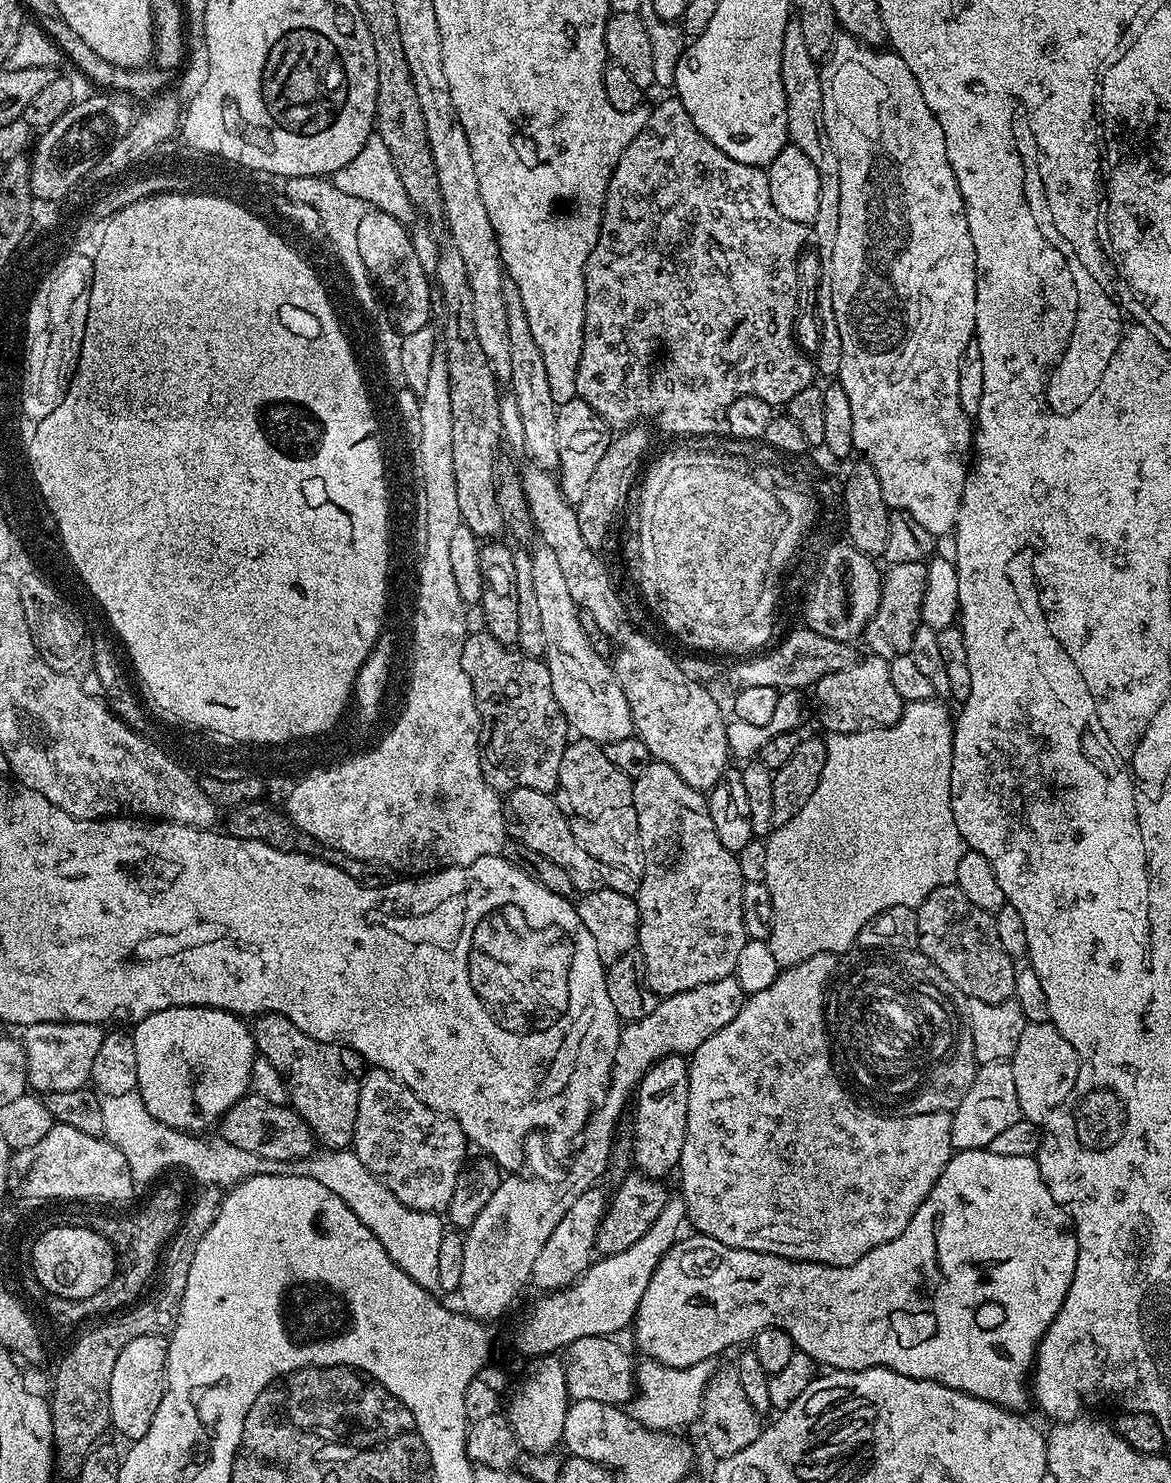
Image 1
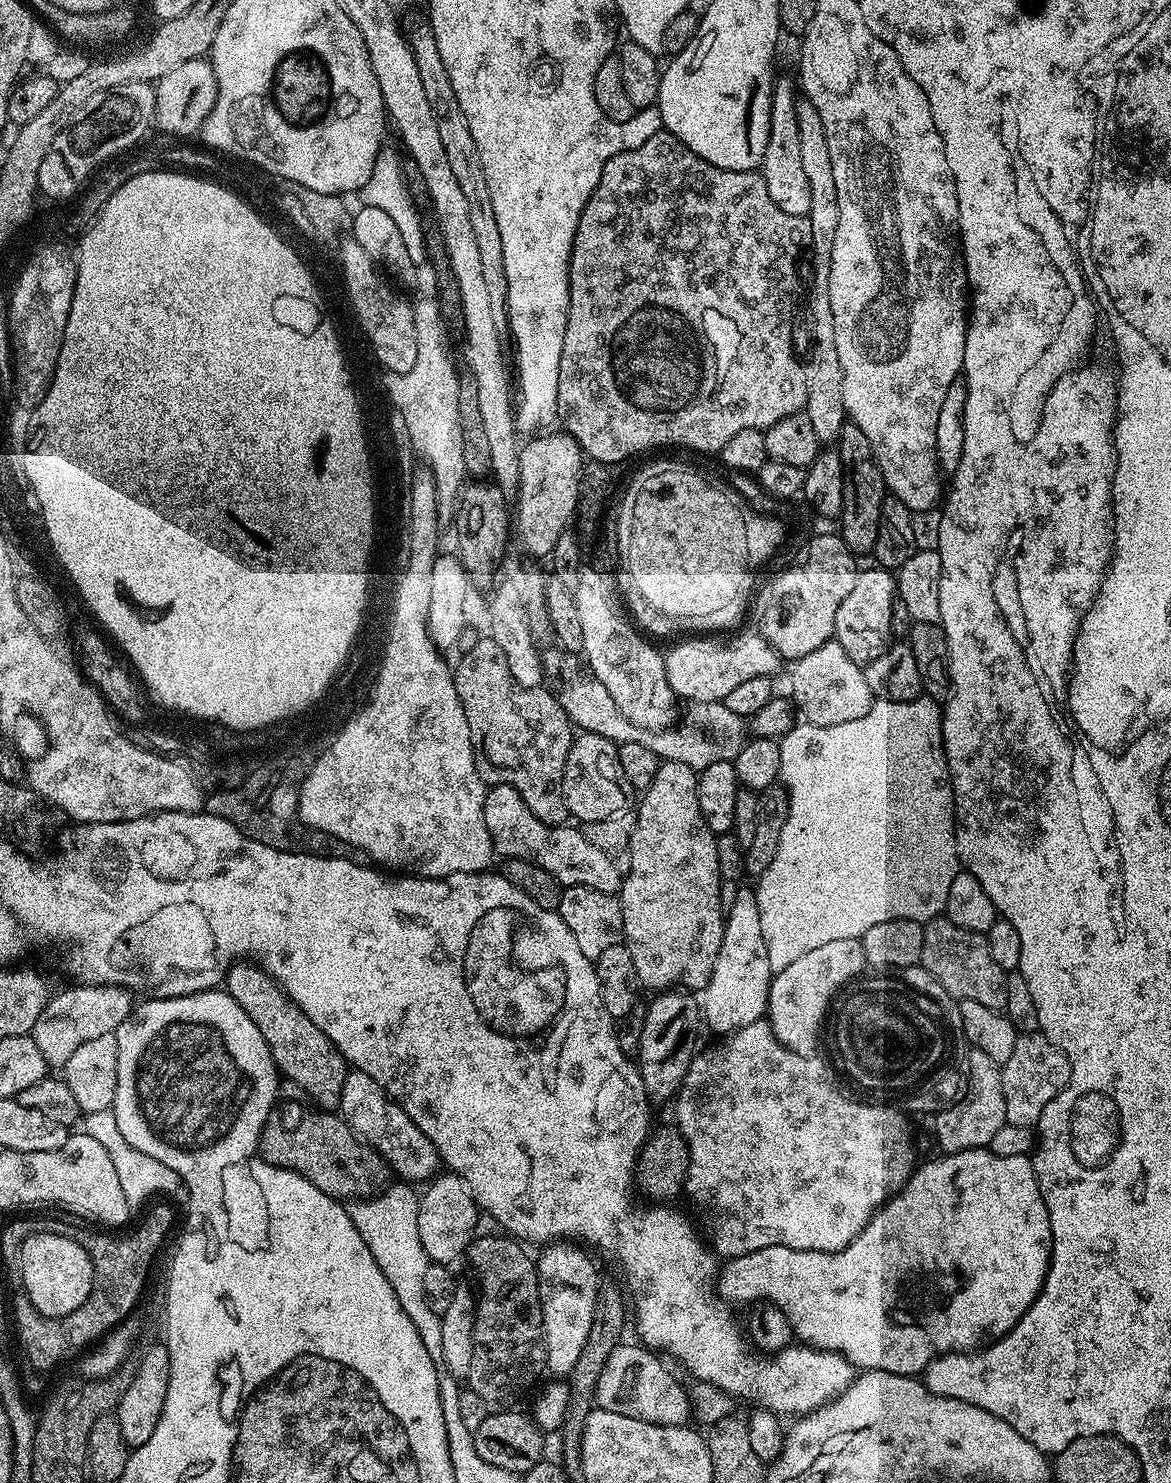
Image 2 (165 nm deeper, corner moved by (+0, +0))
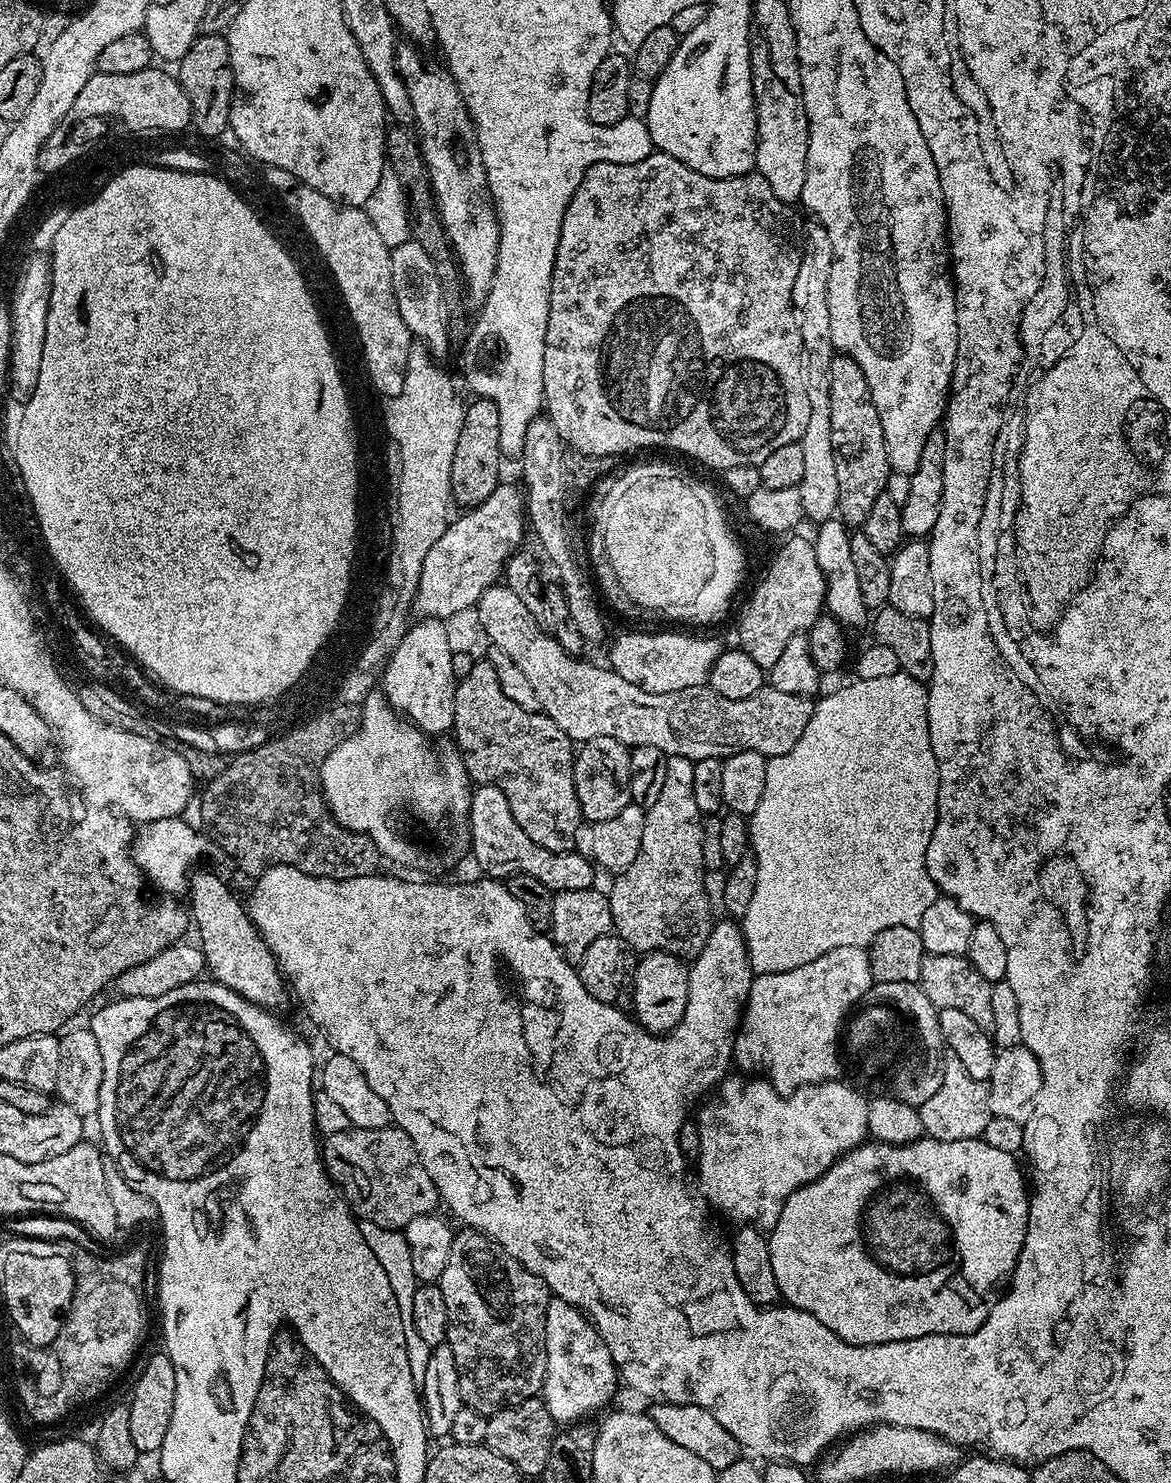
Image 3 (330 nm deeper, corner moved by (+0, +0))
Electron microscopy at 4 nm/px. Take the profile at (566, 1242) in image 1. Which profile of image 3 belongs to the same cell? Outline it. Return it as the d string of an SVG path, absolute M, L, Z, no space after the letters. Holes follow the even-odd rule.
M549 1299L546 1310L546 1378L542 1399L546 1410L550 1410L550 1418L557 1425L569 1426L587 1421L590 1418L587 1416L595 1412L603 1413L616 1392L616 1384L616 1364L591 1320L565 1300Z

